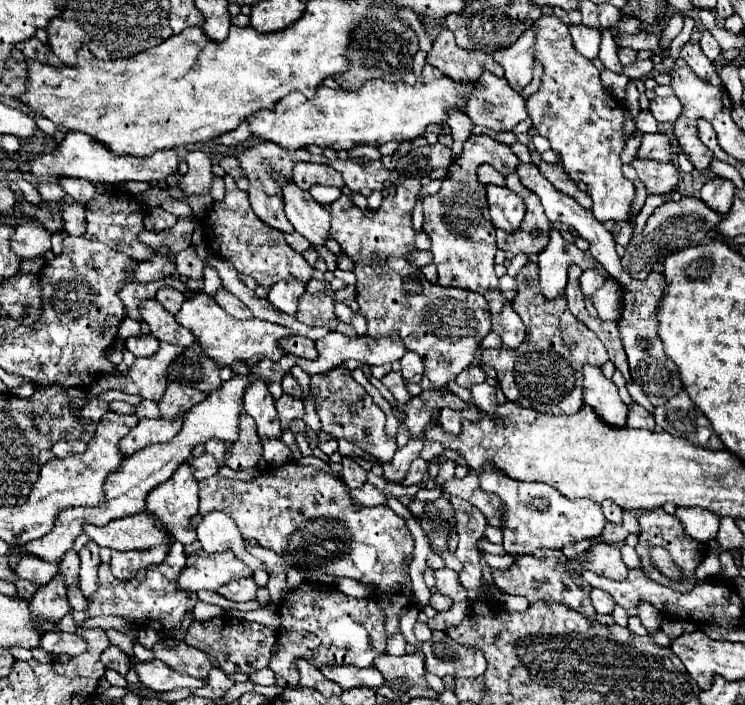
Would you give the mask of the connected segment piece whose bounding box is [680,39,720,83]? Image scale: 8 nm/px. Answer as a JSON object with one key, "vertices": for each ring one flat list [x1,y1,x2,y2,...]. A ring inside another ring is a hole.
{"vertices":[[690,39,682,45,680,49,680,57,686,59,688,67,696,73,696,75,702,75,702,77,708,77,712,83,720,83,720,79,716,77,714,73,714,67,712,67,712,61,702,53,700,49,700,41,696,39]]}

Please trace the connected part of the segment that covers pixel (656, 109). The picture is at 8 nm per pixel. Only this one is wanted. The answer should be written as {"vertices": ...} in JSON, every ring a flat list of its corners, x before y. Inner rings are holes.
{"vertices":[[672,95,672,97,654,97,650,101,650,113,654,115,654,119,658,123,664,123,664,121,674,123,678,119,678,115,682,113,682,105,680,105,676,95]]}

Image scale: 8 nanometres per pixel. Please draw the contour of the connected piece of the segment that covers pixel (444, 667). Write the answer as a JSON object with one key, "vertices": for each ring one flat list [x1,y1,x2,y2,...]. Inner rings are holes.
{"vertices":[[434,631,430,641,422,643,420,651,426,655,426,669,430,673,436,673,438,677,444,677,448,673,454,677,478,677,486,671,486,659,484,659,482,651,476,651,476,647,464,647,442,631]]}

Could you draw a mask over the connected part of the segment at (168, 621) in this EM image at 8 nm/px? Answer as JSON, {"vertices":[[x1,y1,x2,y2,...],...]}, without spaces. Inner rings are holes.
{"vertices":[[174,541,170,547,168,557,158,567,148,567,136,573,130,581,120,581,110,573,108,565,100,565,98,577,100,577,100,589,96,591,94,599,90,601,88,615,120,615,128,621,134,621,138,628,150,627,156,631,178,629,186,617,188,611,194,609,198,603,198,597,194,591,186,591,178,587,178,575,186,567,186,555,184,545]]}

